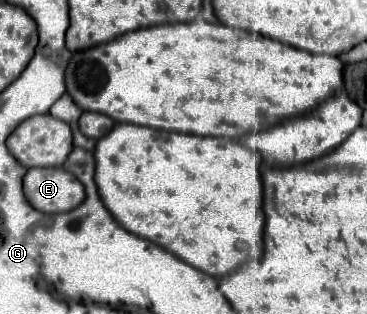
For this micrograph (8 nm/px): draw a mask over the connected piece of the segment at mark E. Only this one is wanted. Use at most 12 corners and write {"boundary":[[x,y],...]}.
{"boundary":[[31,168],[23,188],[45,214],[69,212],[85,186],[63,168]]}

